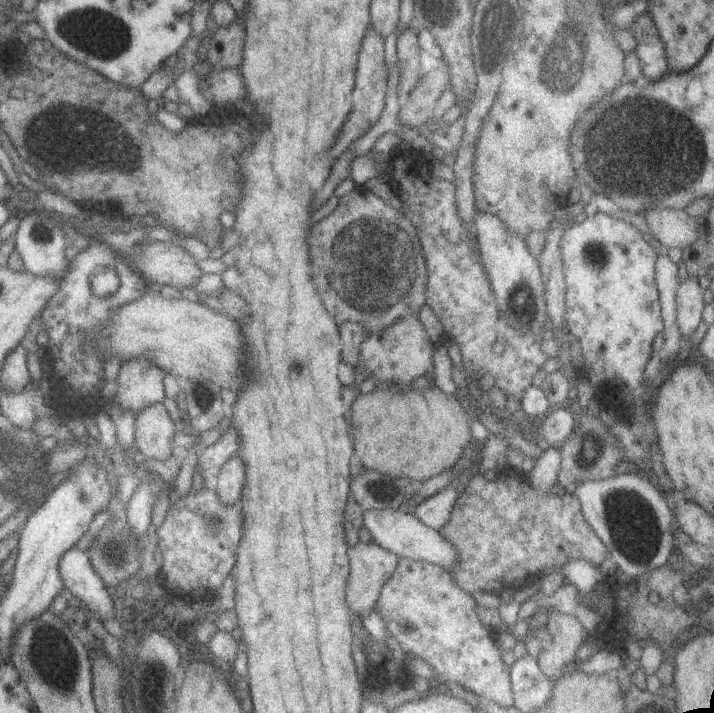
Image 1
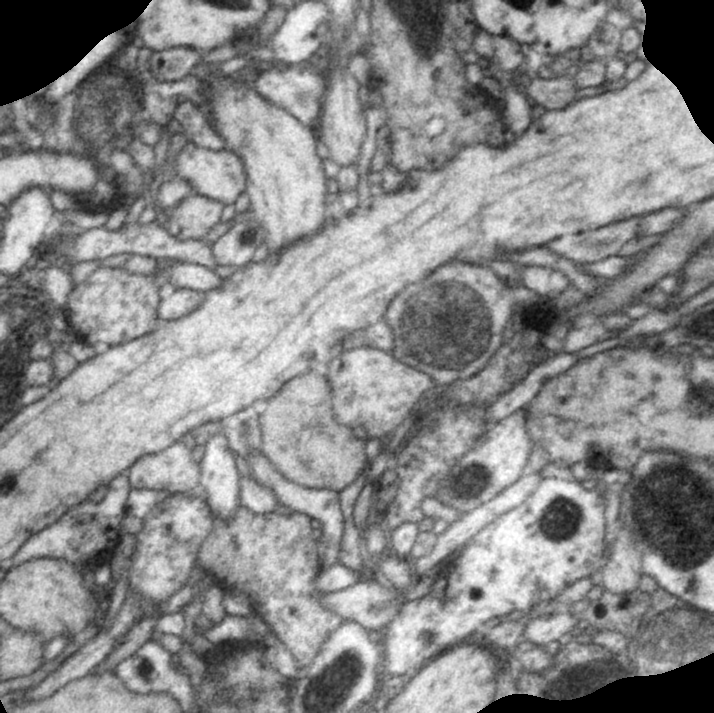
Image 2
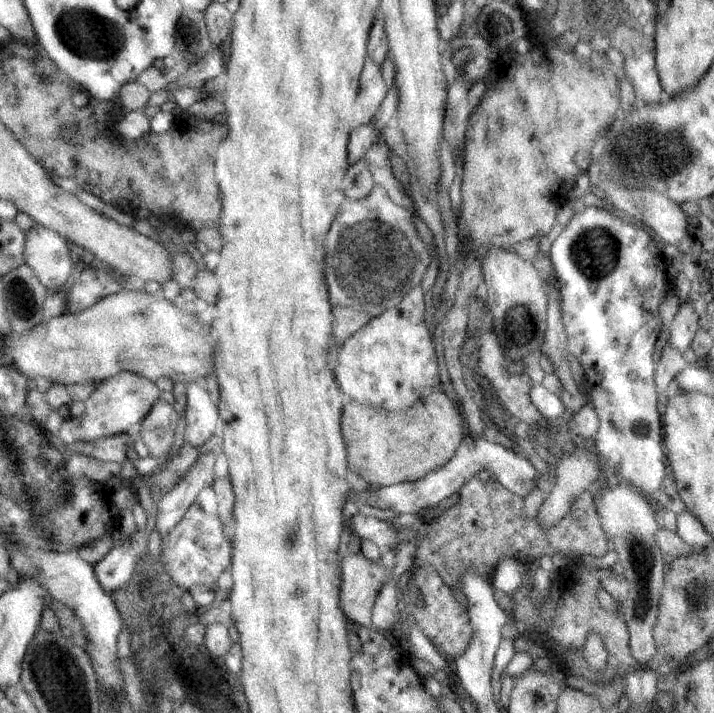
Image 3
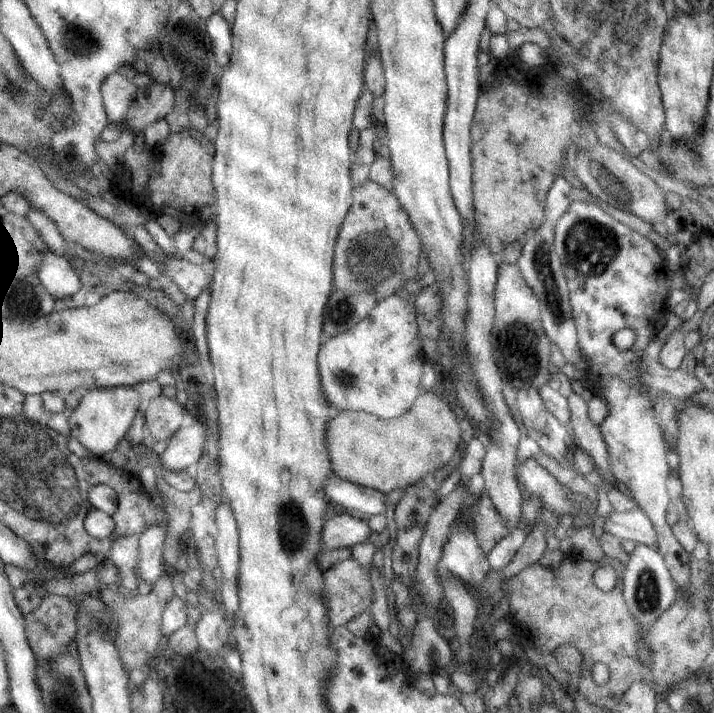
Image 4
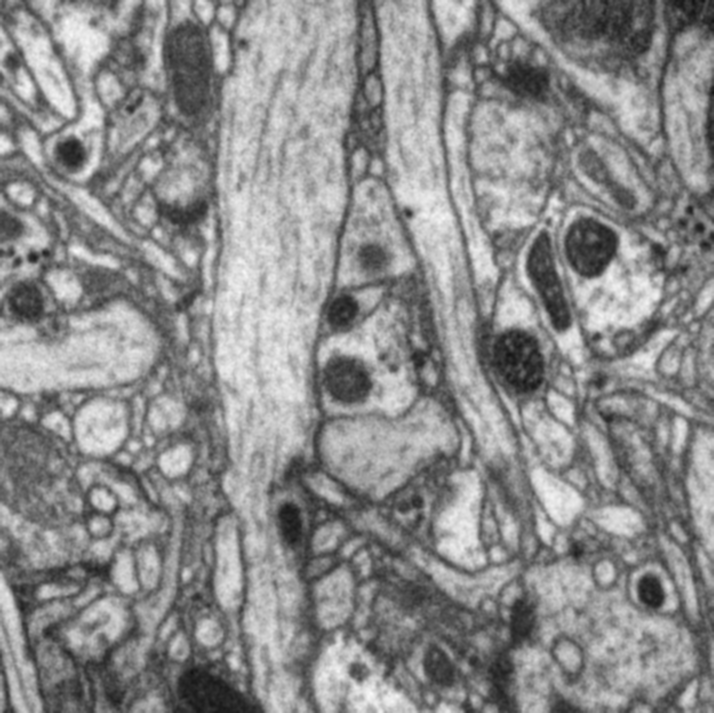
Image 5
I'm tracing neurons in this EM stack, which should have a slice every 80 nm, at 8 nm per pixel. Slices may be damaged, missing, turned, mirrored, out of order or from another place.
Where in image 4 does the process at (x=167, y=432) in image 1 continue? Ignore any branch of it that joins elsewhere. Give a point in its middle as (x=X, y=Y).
(x=163, y=415)

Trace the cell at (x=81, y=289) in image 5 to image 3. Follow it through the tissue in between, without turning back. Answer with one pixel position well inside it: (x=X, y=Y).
(x=47, y=255)

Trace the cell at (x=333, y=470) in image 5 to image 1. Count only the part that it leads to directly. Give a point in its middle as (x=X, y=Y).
(x=405, y=433)

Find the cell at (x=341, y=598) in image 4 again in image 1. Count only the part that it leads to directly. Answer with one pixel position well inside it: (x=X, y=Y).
(x=371, y=566)

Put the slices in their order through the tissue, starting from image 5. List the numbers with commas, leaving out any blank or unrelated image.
5, 4, 3, 2, 1

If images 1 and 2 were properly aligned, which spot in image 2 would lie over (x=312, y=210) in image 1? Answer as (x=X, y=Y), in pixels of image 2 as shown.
(x=465, y=247)

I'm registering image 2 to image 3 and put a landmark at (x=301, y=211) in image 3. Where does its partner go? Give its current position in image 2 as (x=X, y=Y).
(x=459, y=238)

